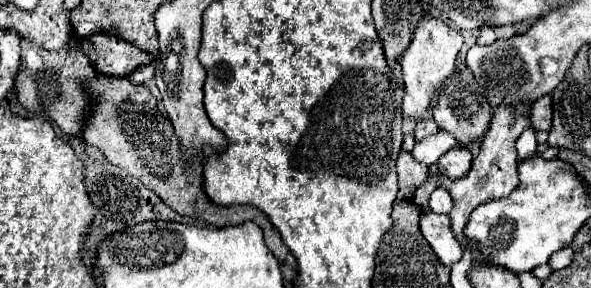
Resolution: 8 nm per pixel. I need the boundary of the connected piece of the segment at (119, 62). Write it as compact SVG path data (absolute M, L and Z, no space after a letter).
M92 35L80 39L80 49L88 55L92 67L102 75L124 77L130 75L140 65L152 63L158 55L148 55L136 45L118 39L116 35Z

